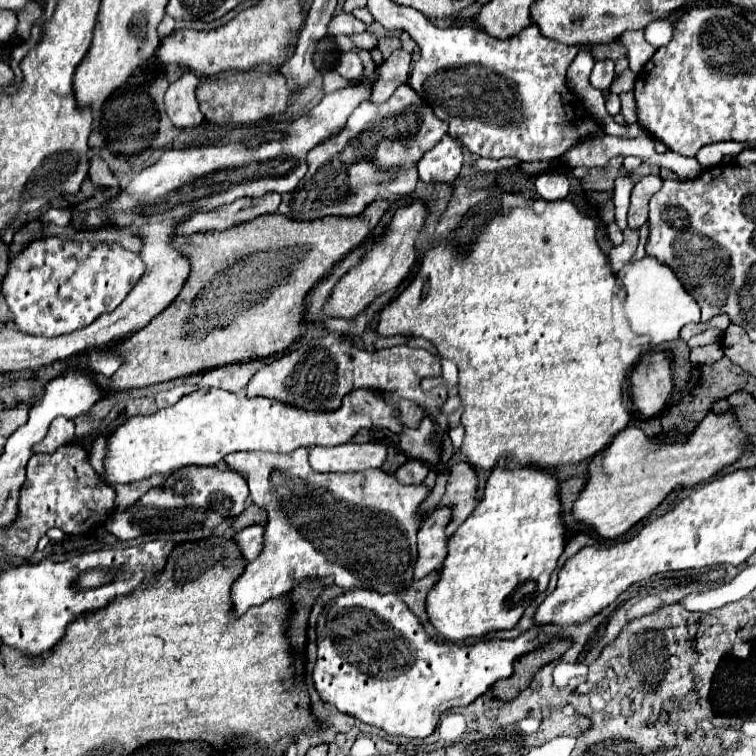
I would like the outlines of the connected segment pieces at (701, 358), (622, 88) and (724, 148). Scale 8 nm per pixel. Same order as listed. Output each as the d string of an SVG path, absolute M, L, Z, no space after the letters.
M711 344L711 346L691 350L691 360L695 364L711 364L711 362L717 362L719 358L723 358L723 348L719 344Z
M628 68L623 72L623 74L621 74L621 76L613 80L613 84L611 84L609 92L611 92L611 94L619 95L623 92L633 91L636 80L637 75L631 72Z
M721 142L721 144L711 144L711 146L701 148L701 152L697 152L695 158L703 168L709 168L709 166L721 164L723 156L739 154L741 150L743 150L743 146L739 142Z

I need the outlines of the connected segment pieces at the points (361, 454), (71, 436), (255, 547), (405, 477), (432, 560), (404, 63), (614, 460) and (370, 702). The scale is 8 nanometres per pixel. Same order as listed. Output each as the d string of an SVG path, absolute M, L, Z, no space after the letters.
M381 441L309 448L309 462L317 472L363 472L369 468L381 468L385 460L387 447Z
M59 416L53 420L47 436L43 442L39 442L35 446L35 452L45 452L45 454L53 454L59 446L73 442L75 440L75 422L71 418Z
M261 524L247 526L245 530L237 532L233 538L237 540L243 558L247 562L251 562L253 558L257 558L261 554L261 548L263 548L263 542L265 542L265 526L261 526Z
M409 460L405 466L401 466L397 472L395 472L395 478L403 484L423 484L423 480L427 478L429 474L429 466L423 464L423 462L415 462L415 460Z
M443 506L431 512L431 516L425 518L417 540L419 540L419 560L415 564L415 580L425 578L429 572L441 568L445 556L447 556L447 522L451 518L451 508Z
M403 48L395 50L377 70L377 78L373 82L373 102L381 104L389 100L391 92L407 82L409 66L411 66L411 54L405 52Z
M735 410L727 414L707 414L705 420L695 428L695 432L687 438L683 444L667 444L665 434L660 434L653 439L649 439L639 428L625 428L621 430L615 440L593 458L589 466L589 480L585 490L579 494L575 508L573 508L573 518L579 520L581 524L587 524L591 530L595 530L601 538L617 538L623 532L627 532L633 524L637 524L641 518L645 518L649 512L653 512L669 492L675 488L689 488L701 482L707 482L713 478L719 470L725 466L733 464L741 452L749 450L751 446L745 446L745 442L735 442L735 436L743 434L739 428L739 420Z
M355 588L331 602L317 622L319 660L313 682L323 702L389 734L427 738L439 718L457 706L483 696L497 680L513 674L513 662L543 646L537 630L513 640L479 640L475 644L445 644L423 630L421 620L397 594Z

